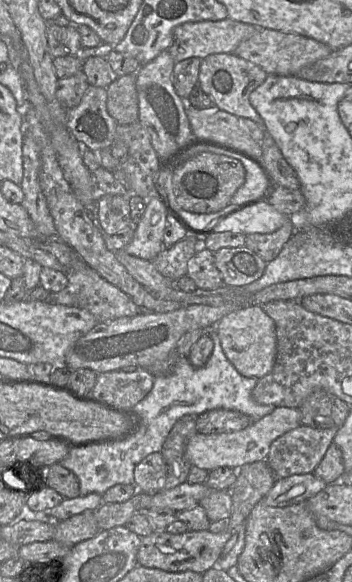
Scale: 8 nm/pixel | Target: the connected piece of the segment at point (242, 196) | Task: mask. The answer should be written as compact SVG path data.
M232 152L223 154L238 159L246 171L245 183L233 195L231 203L243 206L265 199L270 192L270 183L261 168L239 154Z

